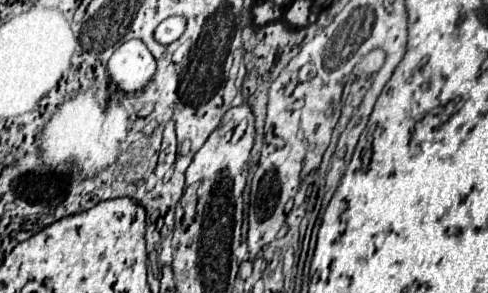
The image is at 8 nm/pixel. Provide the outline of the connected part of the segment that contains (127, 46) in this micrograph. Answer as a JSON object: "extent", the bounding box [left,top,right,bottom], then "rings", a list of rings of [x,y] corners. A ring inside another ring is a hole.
{"extent":[108,40,156,92],"rings":[[[130,40],[118,46],[108,60],[108,74],[112,78],[112,90],[136,92],[156,72],[156,60],[140,40]]]}

